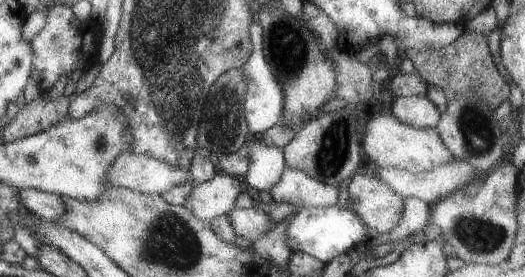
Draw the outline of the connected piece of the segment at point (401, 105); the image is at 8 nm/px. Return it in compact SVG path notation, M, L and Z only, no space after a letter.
M412 95L389 100L388 111L402 123L415 128L436 127L441 113L427 95Z

